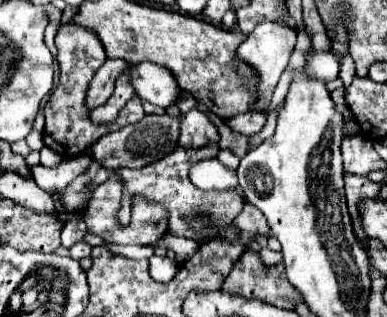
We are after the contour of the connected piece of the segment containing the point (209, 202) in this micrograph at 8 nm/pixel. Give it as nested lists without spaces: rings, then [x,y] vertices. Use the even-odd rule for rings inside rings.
[[[216,143],[200,147],[200,149],[178,147],[178,149],[174,149],[174,153],[170,153],[170,157],[162,157],[162,161],[154,161],[154,165],[146,165],[142,169],[108,171],[102,165],[98,165],[96,161],[92,161],[86,175],[94,181],[94,185],[92,185],[92,189],[94,189],[100,183],[104,183],[110,173],[118,173],[122,177],[122,183],[124,183],[124,195],[122,195],[124,205],[130,207],[134,195],[142,195],[150,201],[158,201],[160,205],[164,205],[170,211],[170,233],[176,237],[194,239],[198,243],[198,237],[194,237],[194,233],[190,233],[190,221],[194,221],[194,217],[210,217],[210,221],[218,219],[218,225],[230,225],[234,221],[234,217],[240,215],[240,211],[244,207],[244,199],[236,191],[202,191],[202,189],[194,187],[188,179],[190,167],[194,163],[198,163],[200,159],[216,157],[218,149],[220,147]]]

